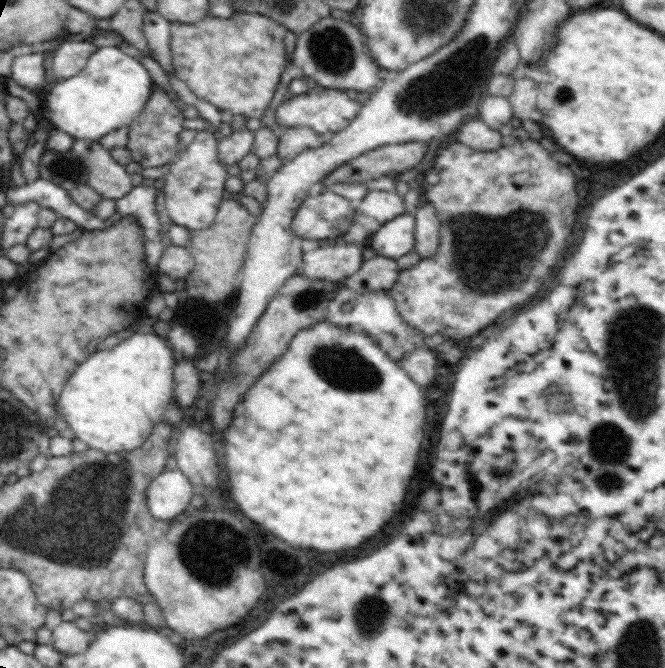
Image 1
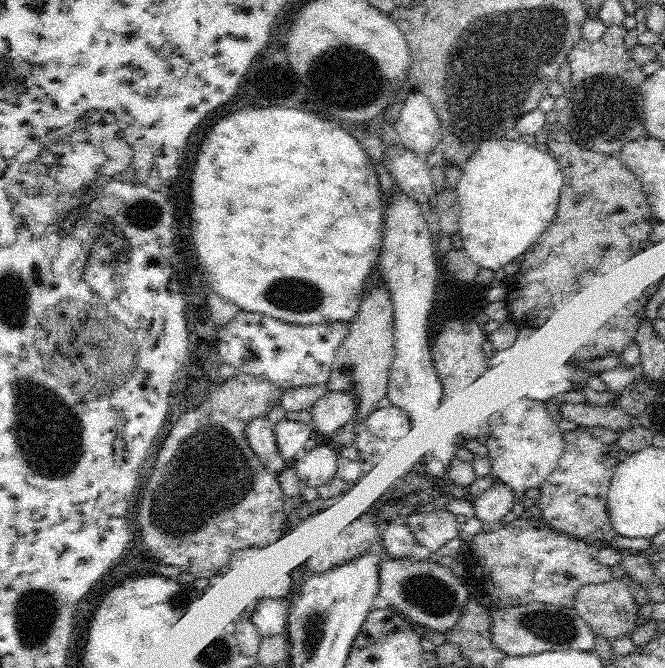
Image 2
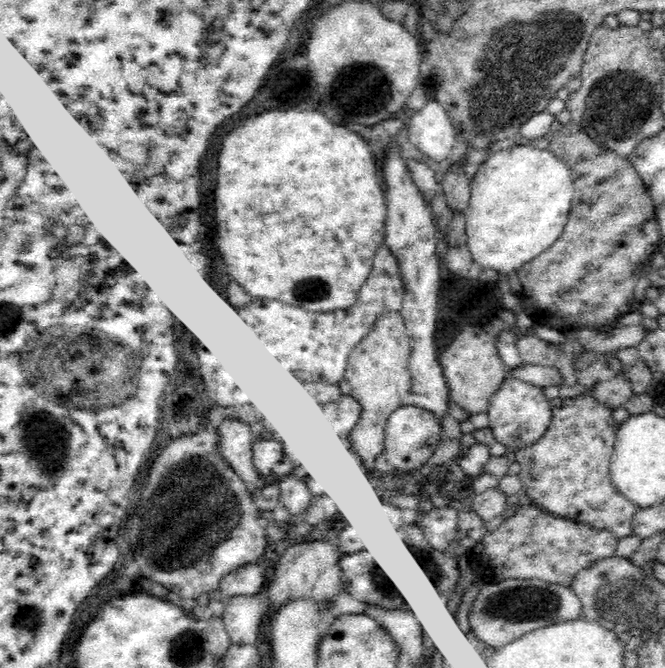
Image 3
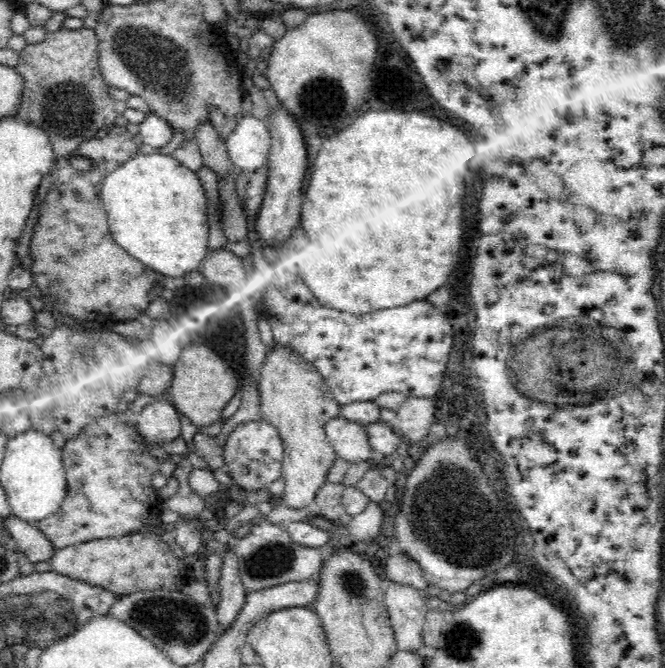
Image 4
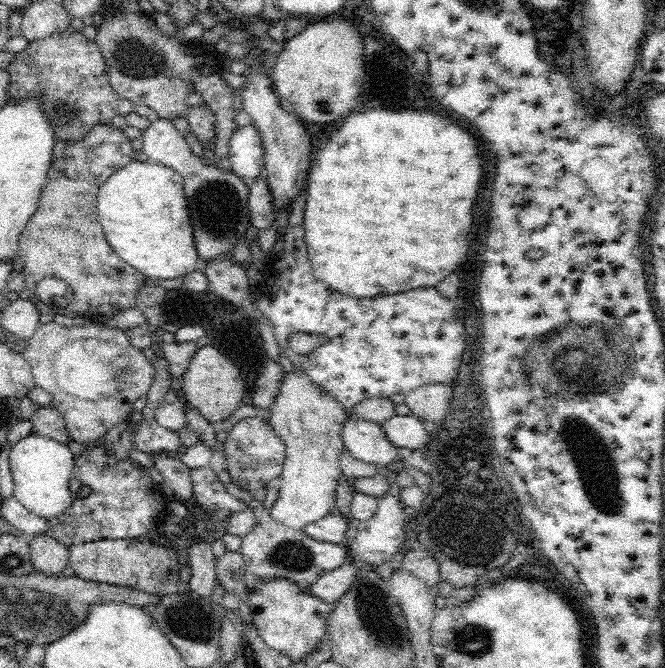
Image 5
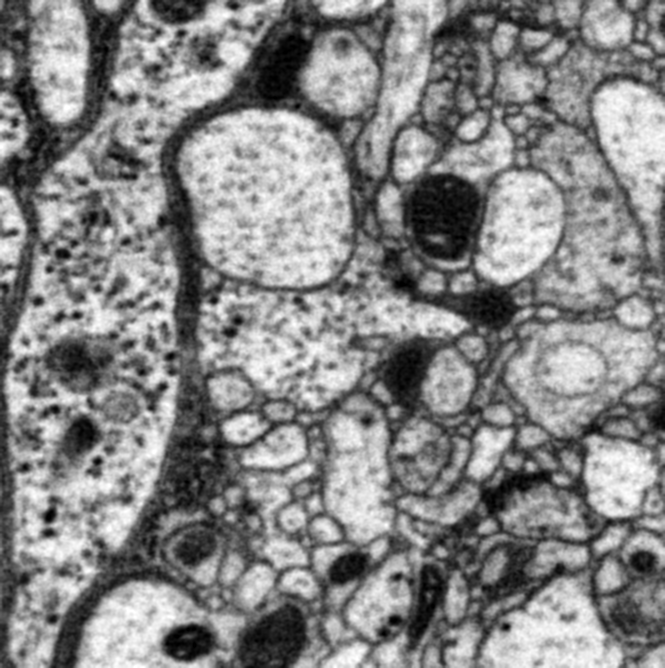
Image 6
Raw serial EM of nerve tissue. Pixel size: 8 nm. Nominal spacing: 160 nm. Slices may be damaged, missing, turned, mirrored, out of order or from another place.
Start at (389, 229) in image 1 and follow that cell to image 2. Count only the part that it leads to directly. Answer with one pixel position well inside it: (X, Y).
(291, 436)

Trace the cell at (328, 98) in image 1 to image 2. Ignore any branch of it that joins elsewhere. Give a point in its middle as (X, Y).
(398, 540)

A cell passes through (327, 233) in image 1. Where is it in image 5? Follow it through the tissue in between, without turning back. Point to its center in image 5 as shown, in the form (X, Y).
(254, 454)

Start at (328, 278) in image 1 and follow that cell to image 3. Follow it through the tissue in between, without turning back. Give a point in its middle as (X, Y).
(337, 419)

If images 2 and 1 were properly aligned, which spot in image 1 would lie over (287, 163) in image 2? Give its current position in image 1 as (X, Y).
(308, 495)

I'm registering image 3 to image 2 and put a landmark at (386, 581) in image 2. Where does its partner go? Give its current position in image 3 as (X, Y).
(369, 584)

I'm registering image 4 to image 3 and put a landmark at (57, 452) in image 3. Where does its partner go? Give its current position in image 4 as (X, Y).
(595, 451)

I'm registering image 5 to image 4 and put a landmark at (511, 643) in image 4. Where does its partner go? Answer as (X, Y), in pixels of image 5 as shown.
(517, 640)

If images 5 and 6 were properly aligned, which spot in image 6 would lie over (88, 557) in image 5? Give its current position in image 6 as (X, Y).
(576, 557)

